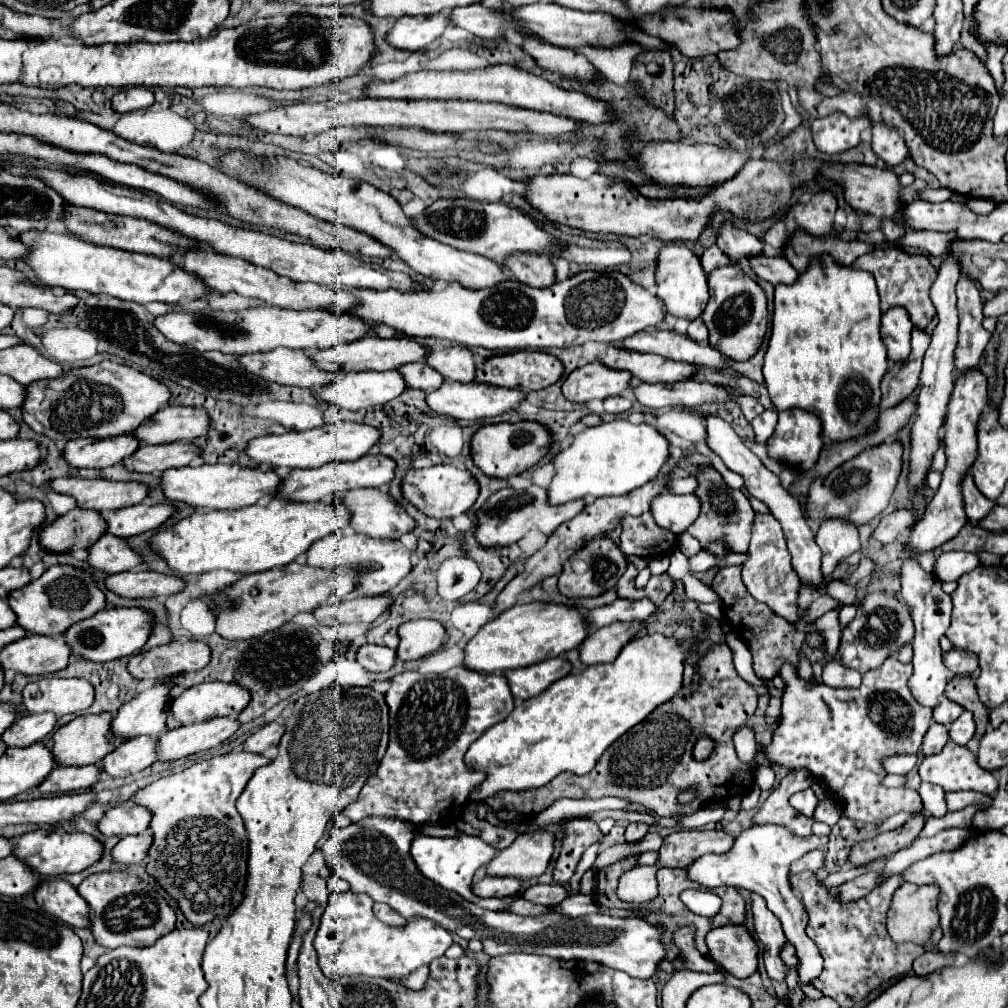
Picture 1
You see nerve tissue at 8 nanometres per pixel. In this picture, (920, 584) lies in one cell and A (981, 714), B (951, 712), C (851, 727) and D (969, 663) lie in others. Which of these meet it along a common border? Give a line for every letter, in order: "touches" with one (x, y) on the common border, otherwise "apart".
A: touches (946, 686)
B: touches (939, 703)
C: touches (910, 690)
D: touches (946, 666)

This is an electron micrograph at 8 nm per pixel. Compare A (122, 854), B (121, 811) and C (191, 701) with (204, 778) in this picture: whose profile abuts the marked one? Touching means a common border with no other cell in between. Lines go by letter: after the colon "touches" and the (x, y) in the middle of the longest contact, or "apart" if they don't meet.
A: touches (151, 844)
B: touches (147, 808)
C: apart

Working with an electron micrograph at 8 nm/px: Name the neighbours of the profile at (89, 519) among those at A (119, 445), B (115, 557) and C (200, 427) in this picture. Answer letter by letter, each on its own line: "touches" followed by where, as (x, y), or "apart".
A: apart
B: touches (97, 539)
C: apart

